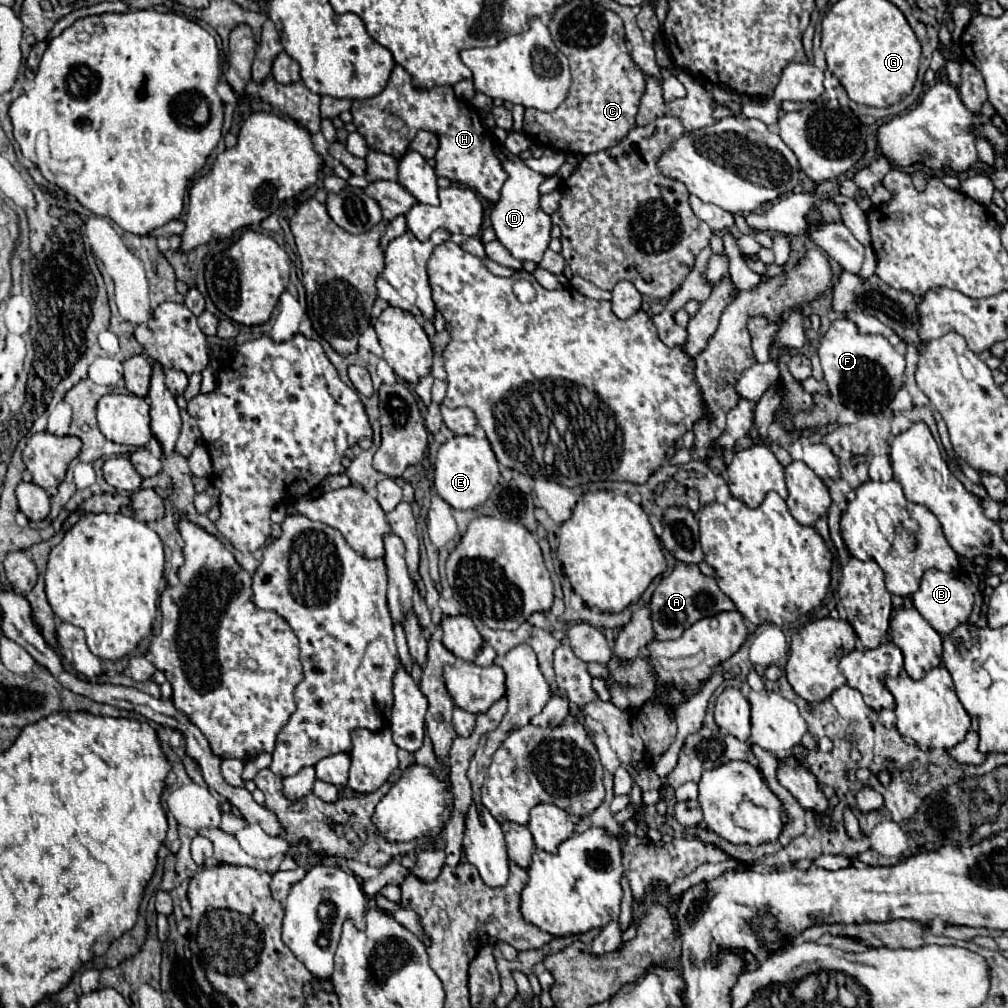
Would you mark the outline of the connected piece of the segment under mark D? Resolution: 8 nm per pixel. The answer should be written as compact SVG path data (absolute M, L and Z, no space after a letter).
M502 145L494 147L496 157L500 159L504 171L508 173L508 179L500 191L500 201L496 203L490 219L492 219L492 227L496 231L498 241L520 261L534 261L538 263L544 255L544 251L548 249L550 243L550 229L552 229L552 221L550 215L542 211L540 207L540 185L544 183L544 175L532 171L530 167L526 167L526 163L508 153Z

